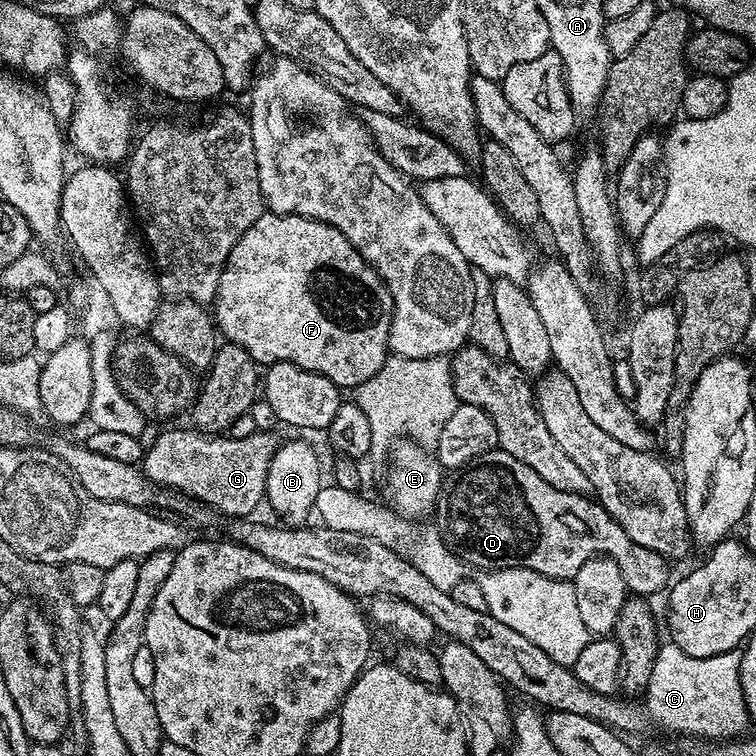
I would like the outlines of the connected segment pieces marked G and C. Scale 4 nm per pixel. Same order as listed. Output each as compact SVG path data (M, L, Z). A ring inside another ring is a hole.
M192 426L187 427L172 428L169 432L164 430L159 433L154 446L147 449L142 461L144 475L149 476L157 486L171 486L175 491L187 494L197 502L203 502L209 509L217 508L218 511L225 512L225 517L251 517L255 513L252 511L265 499L266 474L270 470L270 462L276 453L278 440L263 430L257 430L248 438L232 440L227 434L209 434Z
M661 643L660 651L656 654L652 677L648 683L648 690L646 693L646 711L655 723L657 720L662 727L669 728L672 732L681 732L679 735L684 738L703 738L708 742L725 742L727 740L739 737L741 734L747 733L744 731L750 727L750 721L748 719L748 707L744 705L744 695L742 694L742 686L740 685L740 652L735 650L718 654L716 657L694 658L688 657L674 643Z

